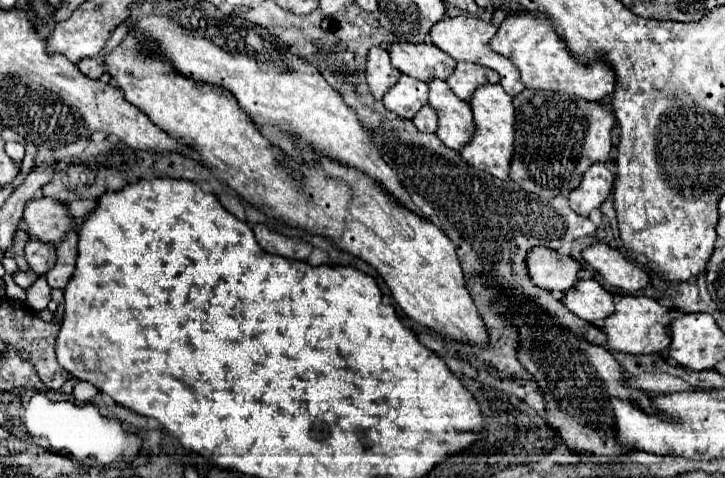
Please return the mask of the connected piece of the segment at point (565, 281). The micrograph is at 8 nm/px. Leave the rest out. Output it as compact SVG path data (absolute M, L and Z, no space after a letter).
M537 246L527 256L533 282L551 292L567 292L579 280L581 264L571 256L561 256L551 248Z

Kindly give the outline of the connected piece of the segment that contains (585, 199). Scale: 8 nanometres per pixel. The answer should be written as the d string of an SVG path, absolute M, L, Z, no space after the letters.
M603 164L591 166L583 176L583 182L577 186L575 192L569 194L571 210L579 216L589 216L591 210L599 208L613 190L613 174Z

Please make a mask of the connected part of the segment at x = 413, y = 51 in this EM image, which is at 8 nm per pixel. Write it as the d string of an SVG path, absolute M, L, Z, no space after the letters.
M391 44L391 62L407 76L417 80L447 80L457 62L433 44Z

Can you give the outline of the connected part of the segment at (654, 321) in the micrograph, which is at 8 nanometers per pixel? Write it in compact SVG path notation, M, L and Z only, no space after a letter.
M627 294L627 296L619 296L615 300L615 312L605 320L603 332L607 334L611 350L619 350L619 352L639 356L639 354L661 352L671 344L669 324L671 324L669 310L663 308L657 300L653 300L649 296Z

